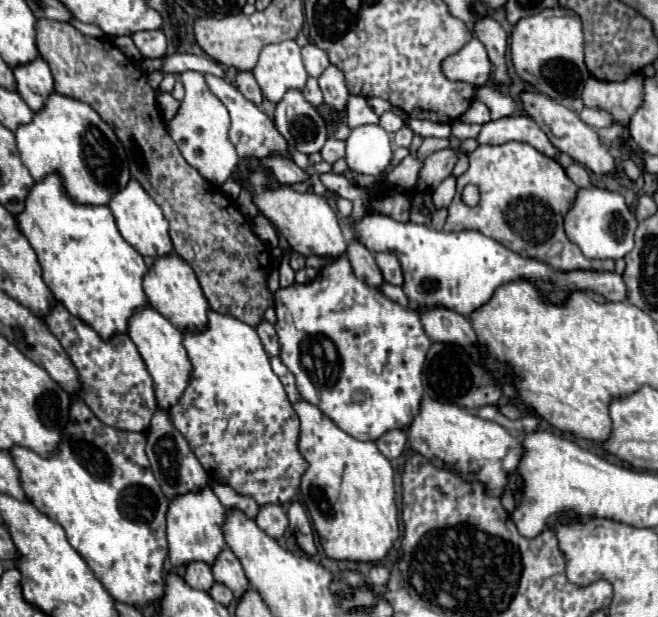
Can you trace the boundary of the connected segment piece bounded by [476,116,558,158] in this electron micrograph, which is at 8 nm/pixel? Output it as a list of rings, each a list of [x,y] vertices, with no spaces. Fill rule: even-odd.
[[[504,116],[498,120],[486,122],[480,130],[480,136],[476,138],[476,146],[478,144],[504,144],[510,140],[526,142],[550,158],[556,158],[558,154],[558,150],[550,144],[546,134],[530,116]]]

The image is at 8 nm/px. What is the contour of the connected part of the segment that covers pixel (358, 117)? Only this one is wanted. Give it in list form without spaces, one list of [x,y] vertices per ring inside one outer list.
[[[350,96],[346,112],[348,112],[346,124],[350,128],[362,126],[362,124],[376,124],[378,122],[378,116],[372,112],[372,108],[368,106],[368,102],[362,96]]]

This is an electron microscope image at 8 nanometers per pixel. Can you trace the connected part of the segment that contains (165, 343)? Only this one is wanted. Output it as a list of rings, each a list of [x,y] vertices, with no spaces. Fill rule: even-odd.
[[[146,306],[146,308],[136,310],[136,314],[132,316],[128,336],[132,338],[132,342],[136,342],[136,348],[140,350],[140,356],[144,358],[144,364],[154,380],[158,408],[174,406],[180,400],[180,396],[184,394],[184,390],[190,382],[190,374],[192,374],[192,362],[182,344],[182,338],[184,338],[182,332],[178,328],[174,328],[158,310]]]

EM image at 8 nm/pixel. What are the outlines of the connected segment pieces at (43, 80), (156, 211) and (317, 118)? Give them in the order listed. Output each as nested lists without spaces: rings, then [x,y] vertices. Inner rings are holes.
[[[36,58],[32,66],[18,66],[14,70],[14,78],[18,82],[18,94],[30,106],[30,110],[40,112],[48,96],[54,92],[54,78],[48,64],[42,58]]]
[[[130,180],[124,190],[114,194],[108,208],[112,210],[112,214],[116,218],[116,226],[118,226],[120,234],[124,236],[124,240],[128,244],[132,244],[142,256],[160,258],[160,256],[168,256],[172,252],[172,240],[168,236],[168,220],[164,218],[160,206],[144,192],[144,188],[136,180]]]
[[[288,90],[288,94],[284,94],[284,98],[276,104],[274,122],[280,134],[288,138],[290,146],[302,154],[320,152],[328,138],[328,124],[324,116],[312,108],[298,90]]]

